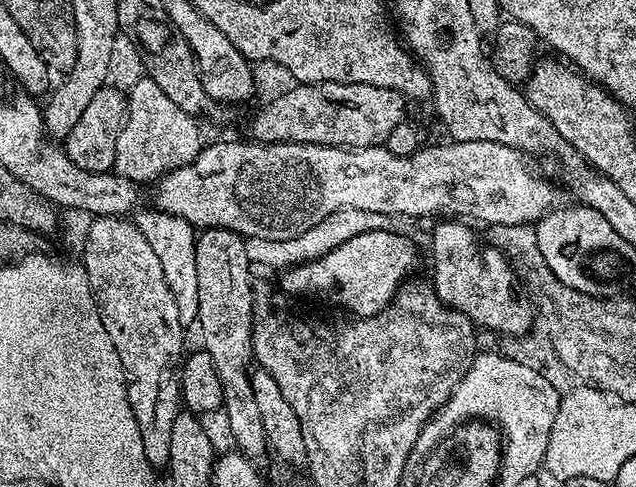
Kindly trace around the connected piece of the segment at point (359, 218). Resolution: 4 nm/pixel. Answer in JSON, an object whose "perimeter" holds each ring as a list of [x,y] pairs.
{"perimeter":[[[342,209],[329,219],[317,223],[309,233],[297,235],[297,239],[257,239],[256,237],[246,238],[247,253],[253,259],[256,266],[268,265],[271,269],[286,271],[295,265],[306,265],[308,261],[316,261],[319,257],[324,257],[329,251],[341,247],[343,243],[349,243],[357,235],[365,235],[369,231],[381,231],[392,228],[392,218],[383,213],[373,211],[361,211],[360,209]]]}

